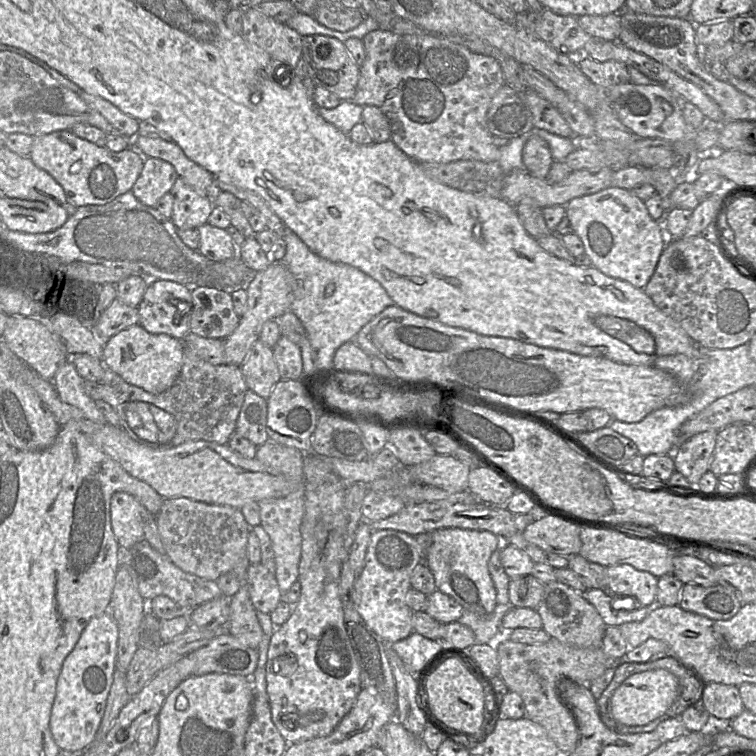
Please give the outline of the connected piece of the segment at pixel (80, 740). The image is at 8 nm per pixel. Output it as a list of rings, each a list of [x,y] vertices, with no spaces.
[[[110,611],[93,617],[65,658],[56,684],[49,727],[57,746],[83,752],[94,743],[117,665],[119,630]]]

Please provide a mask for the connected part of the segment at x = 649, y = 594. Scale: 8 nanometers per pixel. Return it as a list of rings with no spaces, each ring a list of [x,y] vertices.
[[[622,564],[605,567],[607,587],[618,597],[631,597],[639,605],[654,607],[658,578],[649,572]]]

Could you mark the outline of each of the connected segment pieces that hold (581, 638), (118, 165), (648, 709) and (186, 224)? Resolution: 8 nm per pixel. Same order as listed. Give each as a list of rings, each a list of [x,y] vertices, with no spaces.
[[[558,580],[545,584],[544,592],[536,611],[541,617],[542,629],[551,638],[580,648],[602,647],[606,624],[583,595],[571,587]]]
[[[59,130],[33,137],[31,161],[46,171],[62,187],[66,201],[76,208],[104,205],[131,191],[143,168],[144,157],[134,147],[112,152],[79,138],[70,130]]]
[[[658,667],[632,674],[613,692],[610,713],[619,723],[626,726],[642,726],[664,715],[678,696],[679,682],[669,671]]]
[[[179,177],[169,193],[173,197],[170,220],[177,229],[197,229],[207,222],[214,207],[210,197],[199,195]]]

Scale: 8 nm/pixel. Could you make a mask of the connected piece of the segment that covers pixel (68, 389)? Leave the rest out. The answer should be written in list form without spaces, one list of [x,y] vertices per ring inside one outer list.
[[[70,359],[60,365],[53,378],[53,384],[63,402],[78,408],[89,420],[99,424],[107,423],[95,401],[86,394],[83,379]]]

